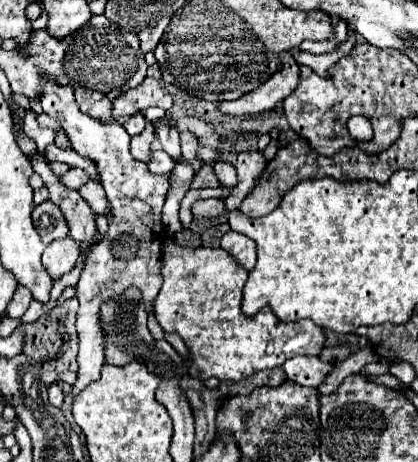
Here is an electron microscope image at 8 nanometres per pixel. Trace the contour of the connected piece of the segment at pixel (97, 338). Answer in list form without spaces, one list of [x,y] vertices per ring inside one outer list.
[[[42,77],[40,103],[46,115],[56,119],[60,127],[66,131],[72,149],[82,157],[94,159],[98,175],[102,179],[102,187],[112,205],[112,219],[106,237],[92,247],[88,261],[82,269],[80,281],[76,285],[76,299],[80,303],[76,315],[78,329],[78,377],[72,385],[72,395],[76,397],[84,387],[92,381],[100,379],[100,369],[106,363],[104,353],[104,331],[100,331],[100,307],[108,299],[122,295],[128,287],[136,287],[142,293],[146,311],[152,311],[152,301],[156,299],[162,277],[160,277],[160,251],[164,229],[160,223],[162,205],[168,195],[168,175],[152,175],[146,163],[136,161],[130,151],[130,135],[120,123],[104,125],[90,115],[84,115],[76,107],[72,87],[64,87],[60,83],[52,83],[52,79]]]

